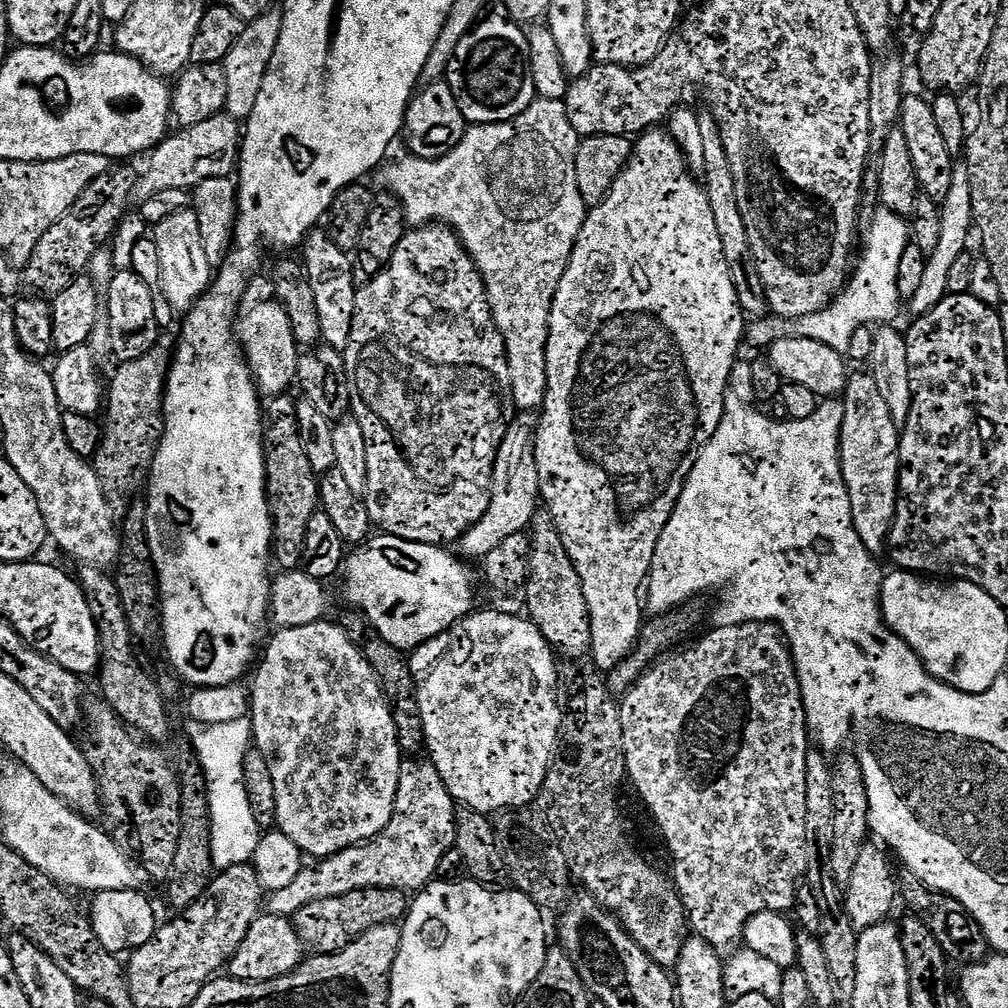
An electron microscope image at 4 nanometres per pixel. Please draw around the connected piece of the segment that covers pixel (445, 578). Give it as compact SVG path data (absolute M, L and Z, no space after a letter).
M376 534L357 552L360 552L357 556L349 555L346 560L346 571L343 573L344 596L350 603L360 607L357 609L371 622L374 630L378 630L378 634L382 634L382 638L390 642L390 646L399 648L405 654L411 653L421 648L426 641L453 628L465 616L472 615L472 603L476 600L476 584L472 581L472 572L459 555L451 556L447 547Z

